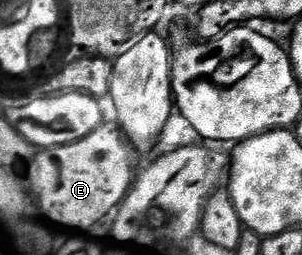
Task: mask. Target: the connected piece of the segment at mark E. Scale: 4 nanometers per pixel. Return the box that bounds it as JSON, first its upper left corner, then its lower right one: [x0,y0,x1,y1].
[27,124,135,232]

